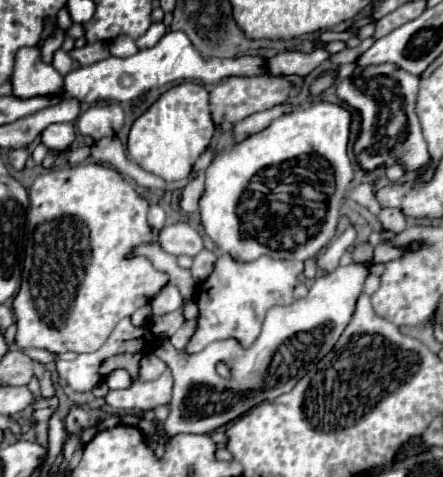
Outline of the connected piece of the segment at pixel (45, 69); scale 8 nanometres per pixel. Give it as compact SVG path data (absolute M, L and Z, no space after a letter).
M23 47L17 53L11 83L17 99L59 97L63 93L63 75L52 65L41 61L39 47Z

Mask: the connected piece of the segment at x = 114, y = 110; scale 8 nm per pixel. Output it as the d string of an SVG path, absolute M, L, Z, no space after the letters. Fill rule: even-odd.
M93 105L83 111L75 127L81 135L89 135L95 141L103 137L113 137L123 125L123 109L119 105ZM103 133L103 135L99 135Z

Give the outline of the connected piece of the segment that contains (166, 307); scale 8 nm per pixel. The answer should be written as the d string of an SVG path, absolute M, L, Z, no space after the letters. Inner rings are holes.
M163 287L153 299L151 299L151 309L153 315L163 315L167 311L175 311L183 307L183 297L179 297L179 291L173 287Z

